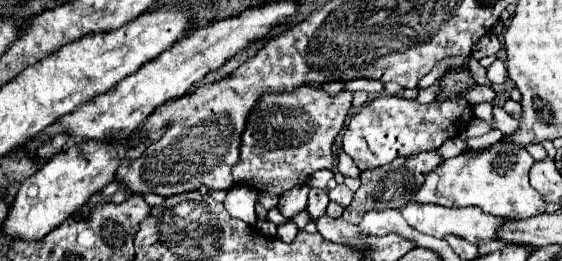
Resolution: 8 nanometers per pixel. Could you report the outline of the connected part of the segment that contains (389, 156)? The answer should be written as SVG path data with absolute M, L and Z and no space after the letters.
M384 95L368 105L360 107L358 113L352 115L350 127L342 137L344 151L354 159L354 163L366 171L394 161L398 155L416 155L422 151L438 149L446 139L458 135L458 131L474 117L472 107L468 103L458 109L456 101L432 101L428 105L420 105L418 101L410 101L404 97Z

